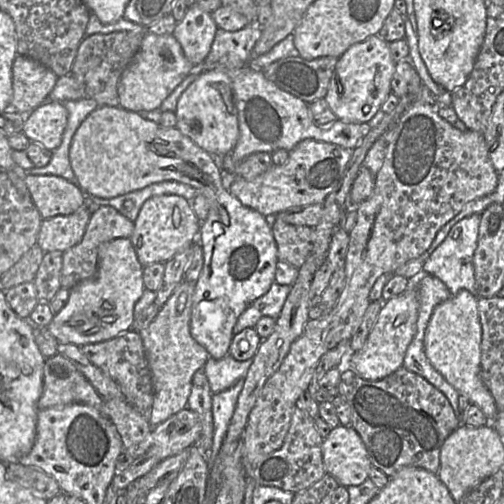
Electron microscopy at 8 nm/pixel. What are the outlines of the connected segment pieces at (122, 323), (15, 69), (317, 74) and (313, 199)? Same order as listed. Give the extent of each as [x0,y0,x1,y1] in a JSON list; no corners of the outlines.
[[47,238,144,347],[10,54,58,114],[261,56,337,104],[227,139,352,217]]

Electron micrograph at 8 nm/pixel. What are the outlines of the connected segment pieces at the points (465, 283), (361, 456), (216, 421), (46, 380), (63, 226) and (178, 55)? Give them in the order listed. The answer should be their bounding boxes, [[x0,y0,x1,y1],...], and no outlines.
[[423,214,481,298],[322,424,372,486],[210,378,245,462],[38,353,80,409],[36,205,91,253],[118,32,195,112]]

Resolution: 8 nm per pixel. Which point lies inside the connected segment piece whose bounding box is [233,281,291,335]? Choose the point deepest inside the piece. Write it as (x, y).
(270, 304)

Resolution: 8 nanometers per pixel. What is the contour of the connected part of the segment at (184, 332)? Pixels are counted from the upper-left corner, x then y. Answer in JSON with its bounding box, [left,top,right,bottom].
[138,280,209,426]

